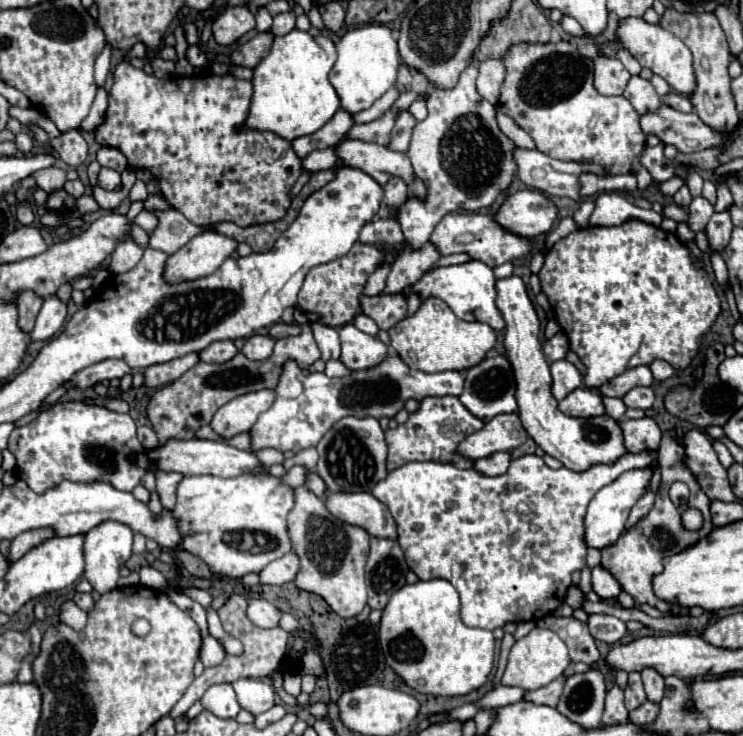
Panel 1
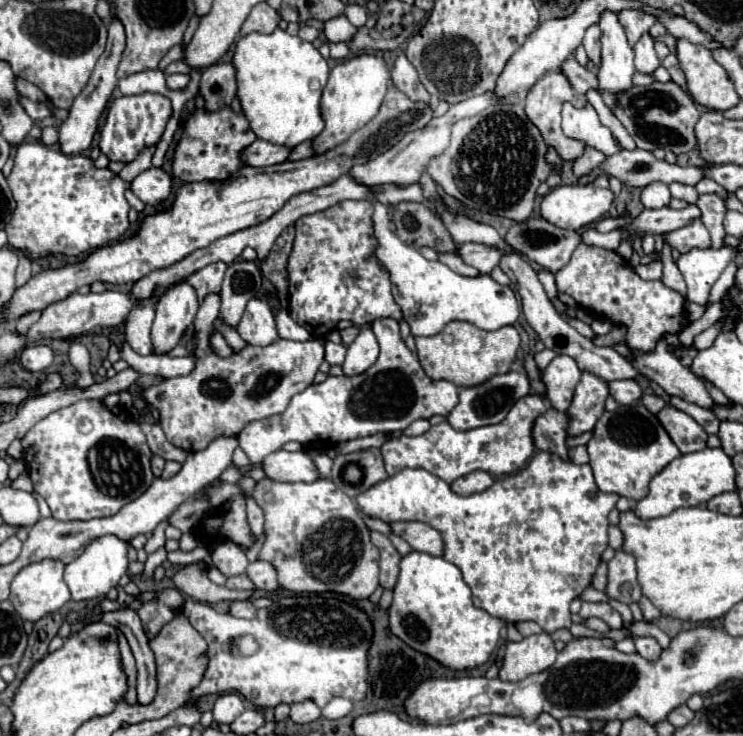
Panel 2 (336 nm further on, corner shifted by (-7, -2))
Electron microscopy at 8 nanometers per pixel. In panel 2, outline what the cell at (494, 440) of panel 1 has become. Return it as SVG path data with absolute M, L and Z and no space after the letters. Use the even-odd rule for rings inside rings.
M547 408L533 424L531 430L531 438L537 450L545 450L545 452L553 452L557 456L561 456L563 460L567 458L567 446L565 446L565 438L567 438L567 428L569 428L569 416L565 412L559 412L555 408Z

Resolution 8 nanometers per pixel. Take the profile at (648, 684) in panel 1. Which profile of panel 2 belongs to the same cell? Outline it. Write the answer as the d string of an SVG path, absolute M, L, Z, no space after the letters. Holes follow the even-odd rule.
M649 636L635 638L635 648L637 648L637 654L641 654L643 658L651 662L655 662L661 656L661 646L657 644L655 638L649 638Z

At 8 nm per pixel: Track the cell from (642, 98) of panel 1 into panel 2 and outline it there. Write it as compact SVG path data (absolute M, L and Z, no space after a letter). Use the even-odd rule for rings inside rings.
M645 34L635 46L633 46L633 54L635 54L635 68L637 68L637 72L641 72L641 74L653 74L657 68L659 68L659 64L661 64L661 60L657 58L657 54L655 54L655 50L653 50L653 40L651 40L651 36L649 34Z

